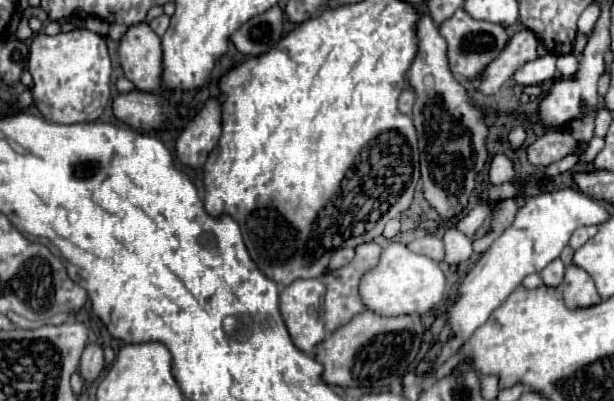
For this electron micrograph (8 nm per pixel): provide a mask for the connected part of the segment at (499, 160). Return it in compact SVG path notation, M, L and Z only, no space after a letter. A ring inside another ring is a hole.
M497 153L497 155L491 157L491 177L489 177L489 181L493 185L507 183L515 177L515 169L517 169L517 165L509 155Z

